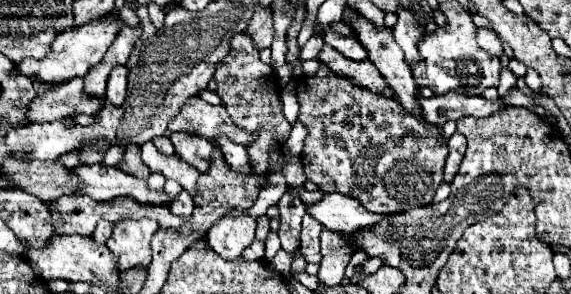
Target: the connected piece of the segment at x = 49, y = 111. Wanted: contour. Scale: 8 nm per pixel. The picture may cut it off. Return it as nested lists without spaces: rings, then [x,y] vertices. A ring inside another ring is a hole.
[[[82,79],[40,91],[38,97],[28,105],[28,123],[48,123],[78,113],[96,115],[104,103],[96,103],[96,99],[84,99],[82,93]]]

